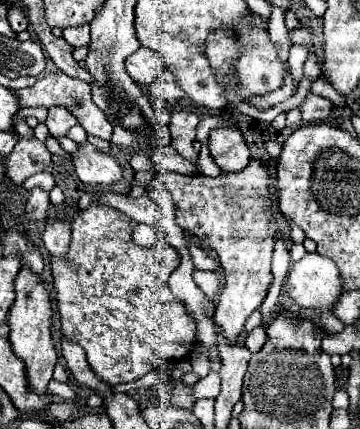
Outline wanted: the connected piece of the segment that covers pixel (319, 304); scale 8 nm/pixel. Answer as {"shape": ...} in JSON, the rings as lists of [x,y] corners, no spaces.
{"shape":[[[307,252],[291,266],[285,288],[299,306],[327,310],[341,296],[339,270],[331,258]]]}

